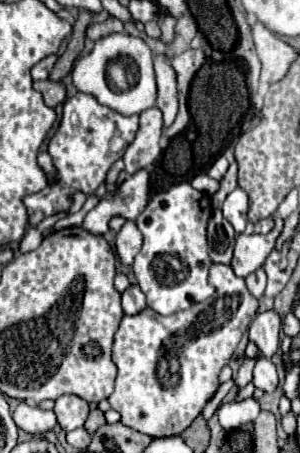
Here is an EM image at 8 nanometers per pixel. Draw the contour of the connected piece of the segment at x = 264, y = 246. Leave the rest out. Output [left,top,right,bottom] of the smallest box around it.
[231,219,283,277]

